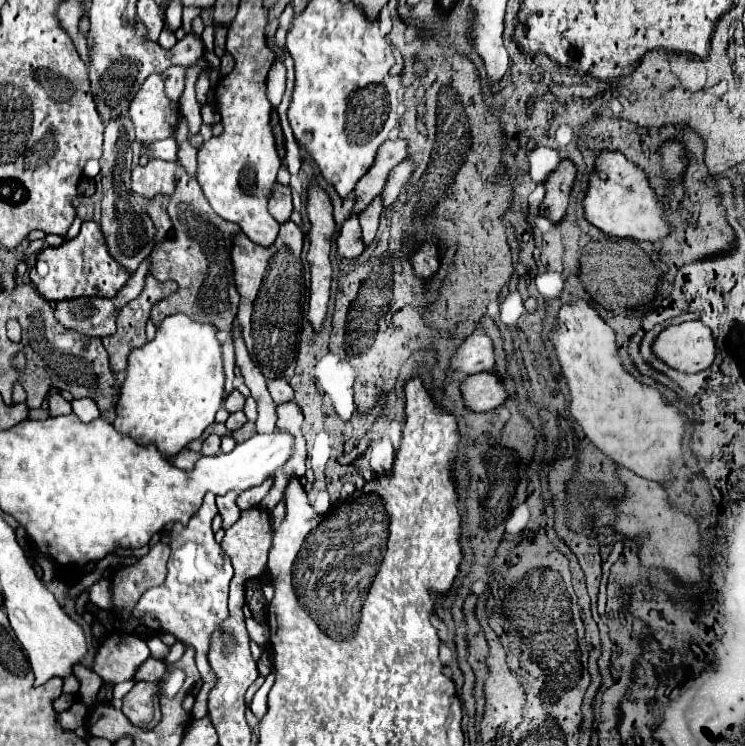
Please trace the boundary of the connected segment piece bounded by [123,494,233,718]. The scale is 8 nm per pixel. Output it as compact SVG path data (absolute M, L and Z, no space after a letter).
M205 494L201 508L191 516L187 524L175 522L171 530L171 562L167 578L161 586L149 588L141 600L135 604L131 616L123 620L123 630L133 632L139 624L139 618L151 616L159 622L163 632L173 634L181 644L191 646L195 650L195 662L201 672L203 686L195 696L195 704L191 710L193 718L207 716L207 692L209 686L215 684L215 674L209 668L207 652L211 648L211 636L221 630L223 620L227 620L227 596L229 596L229 582L233 578L233 566L229 558L223 558L223 548L215 542L211 520L217 514L215 494Z

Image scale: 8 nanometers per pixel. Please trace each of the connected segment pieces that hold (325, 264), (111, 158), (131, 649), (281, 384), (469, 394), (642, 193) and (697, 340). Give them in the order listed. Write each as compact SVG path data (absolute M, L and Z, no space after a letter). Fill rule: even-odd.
M311 184L309 188L309 202L307 212L311 220L311 248L307 252L307 260L311 264L311 300L309 300L309 322L313 326L313 334L319 334L327 316L327 304L331 296L331 282L333 282L333 264L331 264L331 240L335 234L335 220L333 220L333 208L329 202L329 196L323 188L317 184Z
M127 114L111 118L105 126L105 144L101 156L101 176L103 176L103 216L101 228L107 238L111 256L127 270L135 272L139 264L151 254L155 246L155 224L147 216L145 208L139 206L131 192L131 144L135 142L135 126Z
M111 634L107 636L95 656L93 672L103 678L103 682L125 682L133 680L137 668L149 658L149 648L145 640L137 636Z
M279 378L279 380L267 380L267 388L269 388L269 392L271 392L271 396L273 396L273 400L277 404L287 404L287 402L295 400L293 388L283 378Z
M479 372L467 376L461 384L465 406L475 412L487 412L501 406L509 394L503 386L503 380L495 372Z
M603 152L597 158L597 172L589 178L589 192L583 200L585 218L613 238L633 238L639 242L659 242L671 234L665 204L649 184L643 168L621 152Z
M701 320L665 328L657 336L653 350L671 368L687 374L707 370L717 354L715 338Z

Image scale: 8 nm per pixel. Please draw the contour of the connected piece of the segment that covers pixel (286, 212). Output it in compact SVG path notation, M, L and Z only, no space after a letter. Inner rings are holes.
M275 184L273 196L271 196L271 200L269 200L269 212L271 212L271 216L273 216L279 224L291 220L293 202L291 202L291 188L289 188L289 186Z

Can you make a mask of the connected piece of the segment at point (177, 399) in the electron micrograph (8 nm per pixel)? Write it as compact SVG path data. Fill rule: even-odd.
M175 314L161 322L155 340L131 352L113 426L137 444L155 444L161 454L175 456L213 424L223 396L225 372L217 328Z

